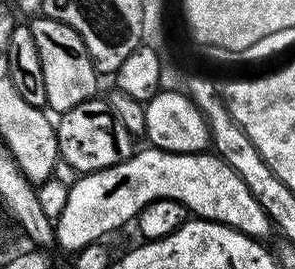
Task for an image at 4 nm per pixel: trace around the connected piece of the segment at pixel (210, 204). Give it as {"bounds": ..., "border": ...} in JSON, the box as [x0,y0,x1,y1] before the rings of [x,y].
{"bounds":[54,145,273,253],"border":[[[152,145],[145,146],[144,151],[136,150],[127,160],[97,172],[80,174],[75,184],[67,191],[67,200],[59,211],[59,219],[54,220],[55,247],[58,250],[77,253],[90,243],[106,240],[106,235],[114,233],[126,223],[134,224],[139,214],[153,201],[172,199],[186,207],[192,216],[208,219],[210,223],[223,223],[235,231],[251,236],[256,241],[266,240],[266,235],[273,231],[271,218],[257,205],[257,197],[249,193],[249,185],[237,177],[237,173],[223,159],[214,153],[191,154],[189,152],[169,152]]]}

